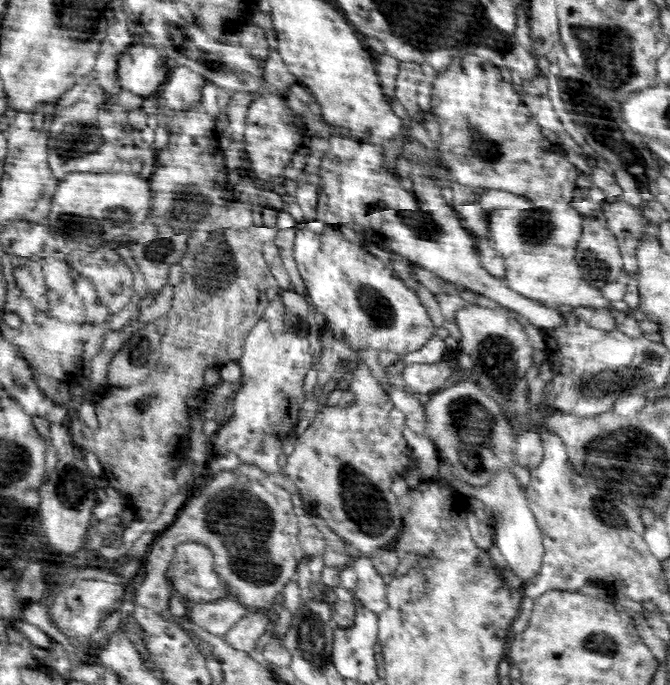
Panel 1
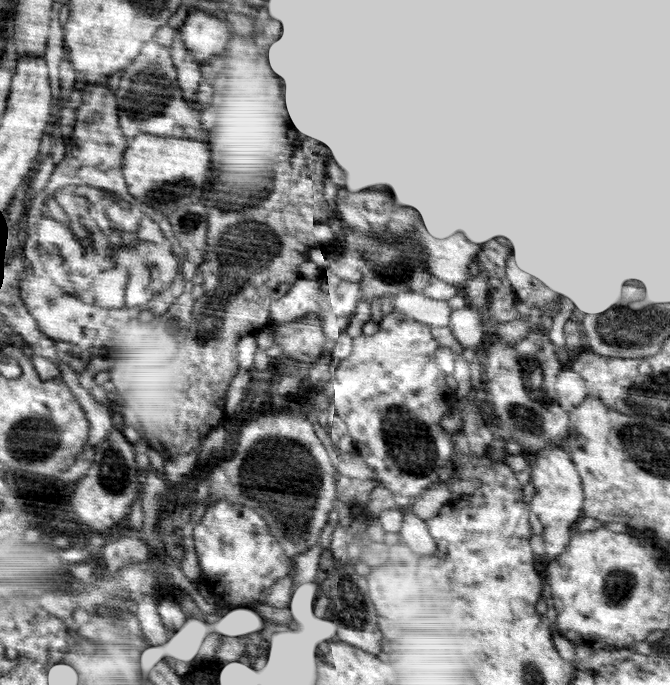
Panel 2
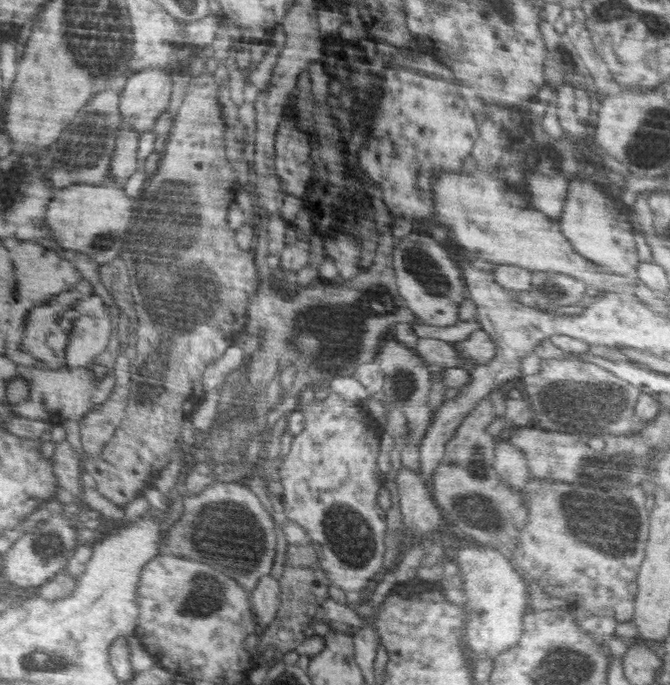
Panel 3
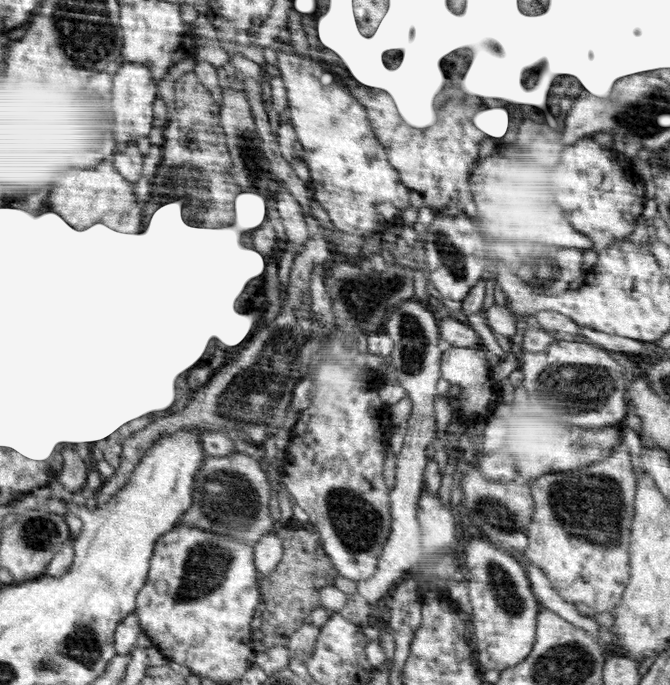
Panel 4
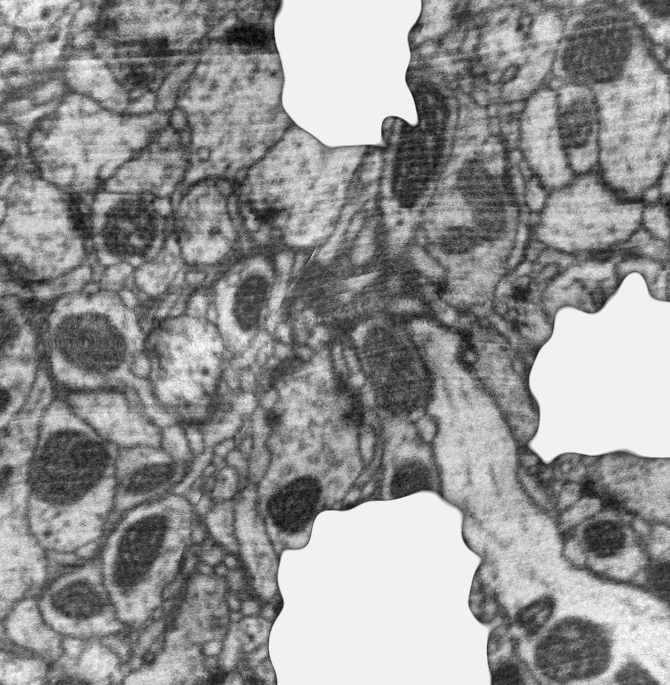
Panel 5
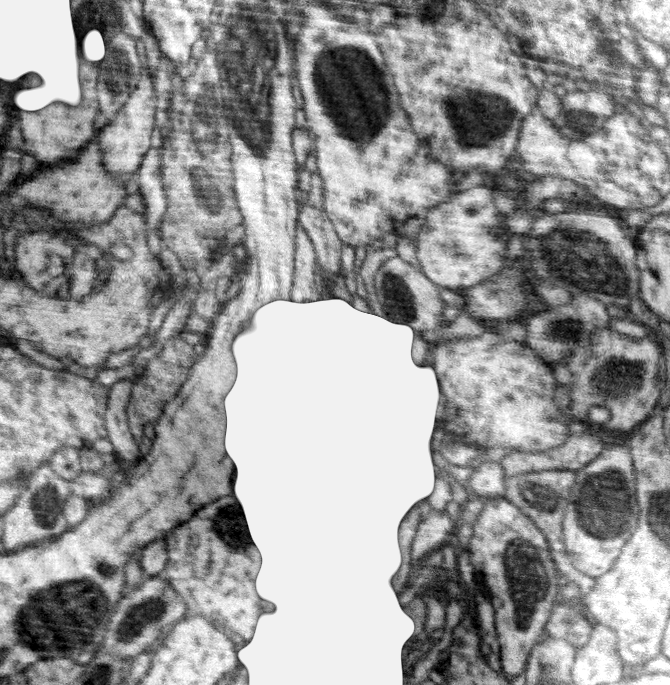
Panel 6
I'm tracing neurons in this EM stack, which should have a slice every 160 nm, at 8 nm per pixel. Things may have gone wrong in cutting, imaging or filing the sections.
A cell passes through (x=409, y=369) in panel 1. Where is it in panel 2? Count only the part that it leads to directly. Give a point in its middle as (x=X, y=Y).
(x=466, y=324)

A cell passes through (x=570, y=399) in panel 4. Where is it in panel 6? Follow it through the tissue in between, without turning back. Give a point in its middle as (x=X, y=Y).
(x=609, y=371)

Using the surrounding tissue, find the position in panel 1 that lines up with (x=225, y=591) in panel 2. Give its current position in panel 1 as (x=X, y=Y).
(x=183, y=616)

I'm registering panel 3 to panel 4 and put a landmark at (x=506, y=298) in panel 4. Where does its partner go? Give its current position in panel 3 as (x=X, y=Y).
(x=498, y=322)

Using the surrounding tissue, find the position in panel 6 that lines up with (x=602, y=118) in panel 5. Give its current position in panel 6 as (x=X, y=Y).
(x=95, y=77)

